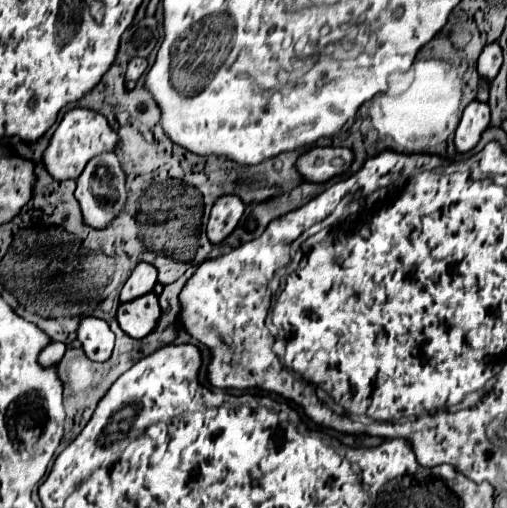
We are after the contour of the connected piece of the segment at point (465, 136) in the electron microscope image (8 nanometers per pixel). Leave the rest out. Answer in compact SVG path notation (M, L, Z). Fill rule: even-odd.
M473 100L459 122L459 128L455 132L455 150L465 154L477 146L481 134L490 124L490 108L487 102L477 102Z

